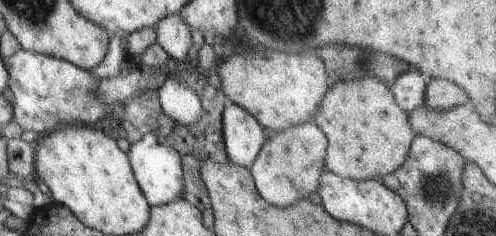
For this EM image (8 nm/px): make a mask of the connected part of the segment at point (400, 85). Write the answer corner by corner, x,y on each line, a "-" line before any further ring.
410,70
402,74
392,86
394,98
406,114
425,104
426,80
428,78
424,78
418,70

